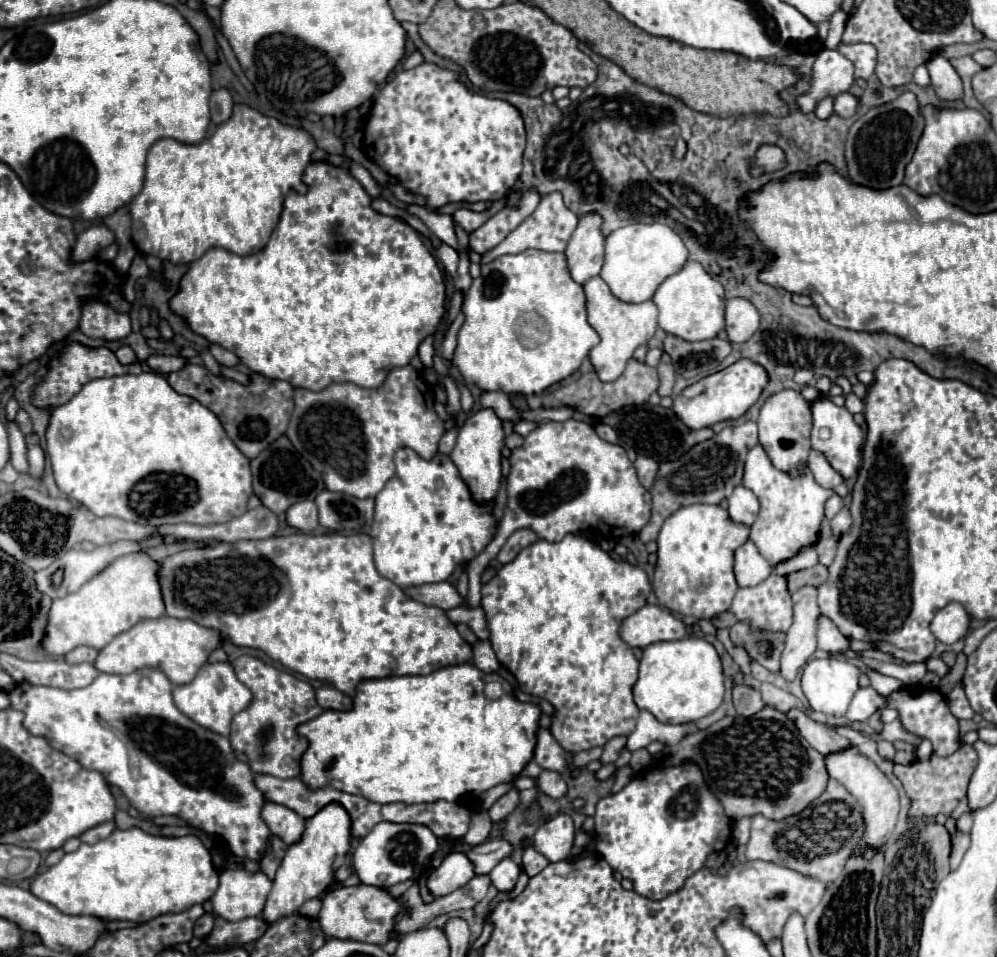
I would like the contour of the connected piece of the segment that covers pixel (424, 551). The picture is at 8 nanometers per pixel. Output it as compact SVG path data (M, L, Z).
M403 447L395 455L395 465L395 475L375 497L375 519L371 523L369 533L373 537L375 567L385 579L393 581L401 589L445 581L459 563L475 559L485 549L489 539L493 539L497 523L491 515L491 509L481 507L471 499L469 489L459 477L459 471L449 459L449 455L437 453L433 459L425 461L413 449Z

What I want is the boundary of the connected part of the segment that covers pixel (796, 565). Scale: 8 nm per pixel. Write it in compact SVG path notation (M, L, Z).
M807 545L807 547L803 547L797 555L793 555L791 559L781 561L779 565L775 565L775 567L773 567L773 573L775 573L775 575L789 575L789 573L803 571L803 569L809 569L809 567L815 567L815 565L817 565L815 545Z

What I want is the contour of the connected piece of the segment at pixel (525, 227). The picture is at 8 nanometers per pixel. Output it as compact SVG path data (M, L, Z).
M559 193L547 195L545 199L541 199L541 203L537 205L537 209L517 227L513 229L497 247L493 247L491 251L487 251L481 257L481 265L495 261L501 255L511 255L511 253L521 253L527 249L541 249L541 251L563 251L567 247L569 237L573 235L577 227L577 217L563 205L563 199Z

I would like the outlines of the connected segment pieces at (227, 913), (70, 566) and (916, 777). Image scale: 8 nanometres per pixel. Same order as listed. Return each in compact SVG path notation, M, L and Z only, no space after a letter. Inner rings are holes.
M225 869L219 887L211 897L213 913L227 921L259 917L273 883L265 873L245 869Z
M135 541L101 545L101 547L95 547L93 551L69 549L53 565L35 573L35 585L43 595L49 595L51 599L65 597L69 593L75 593L83 583L87 583L93 575L97 575L101 569L105 569L117 557L135 553L135 551L139 551L139 543L135 543ZM57 569L63 569L63 581L55 587L51 577Z
M961 745L957 753L951 757L935 757L931 755L929 761L915 761L911 765L899 765L895 763L893 773L903 783L903 789L911 801L909 807L909 819L933 819L937 813L951 815L953 809L959 805L961 799L965 799L967 793L967 781L977 767L977 751L971 745ZM941 761L941 763L937 763ZM937 763L937 765L935 765Z

